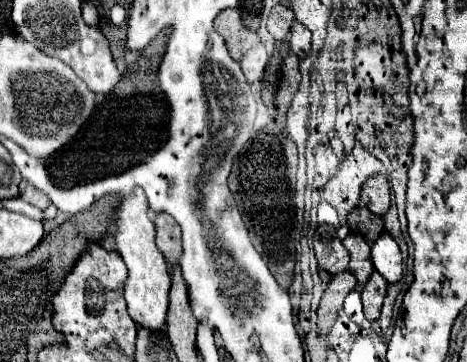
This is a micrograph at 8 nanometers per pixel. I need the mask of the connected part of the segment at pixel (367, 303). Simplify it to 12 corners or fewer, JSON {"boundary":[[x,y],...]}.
{"boundary":[[375,271],[361,291],[363,311],[377,321],[387,281]]}

